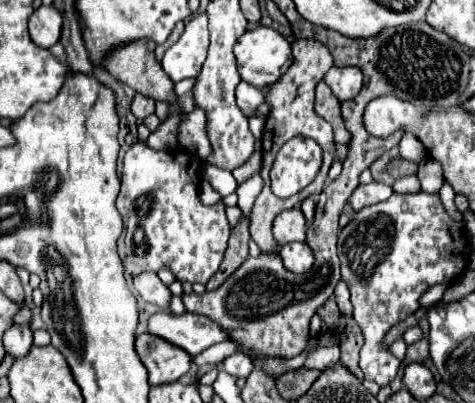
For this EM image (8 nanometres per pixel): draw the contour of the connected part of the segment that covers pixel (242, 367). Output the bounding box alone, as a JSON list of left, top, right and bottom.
[221,354,253,378]

